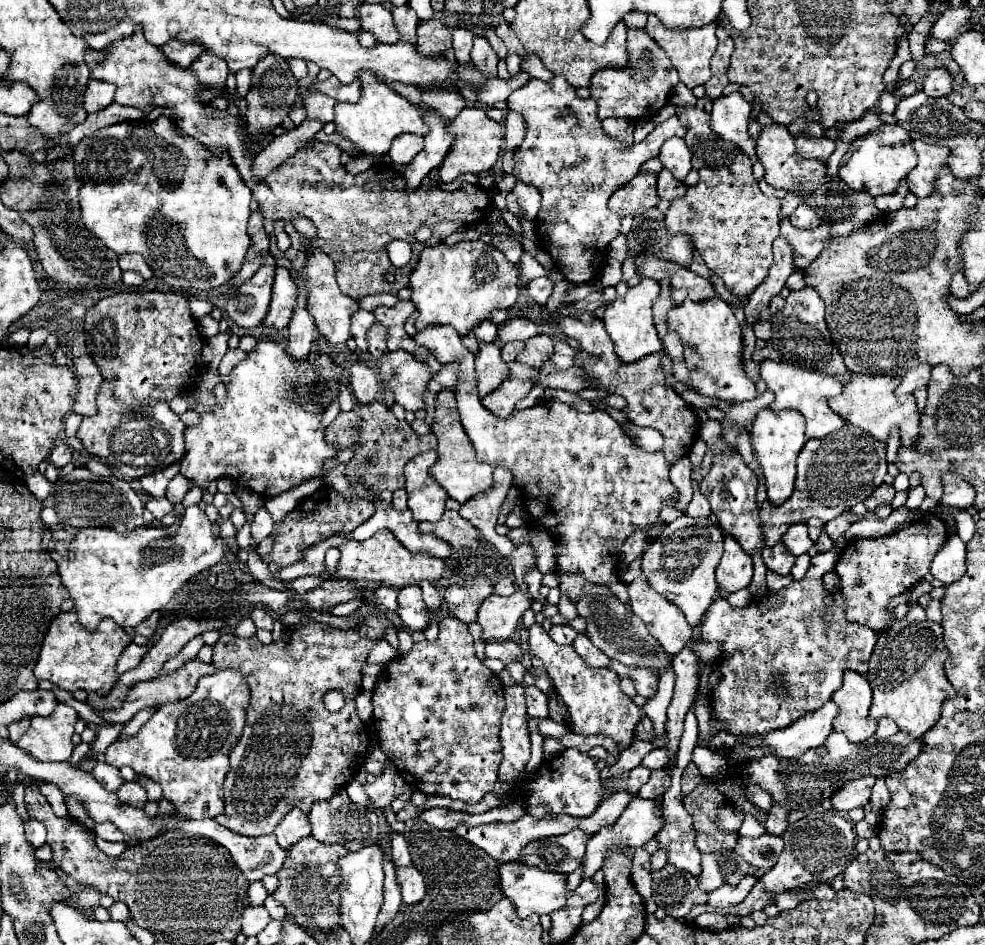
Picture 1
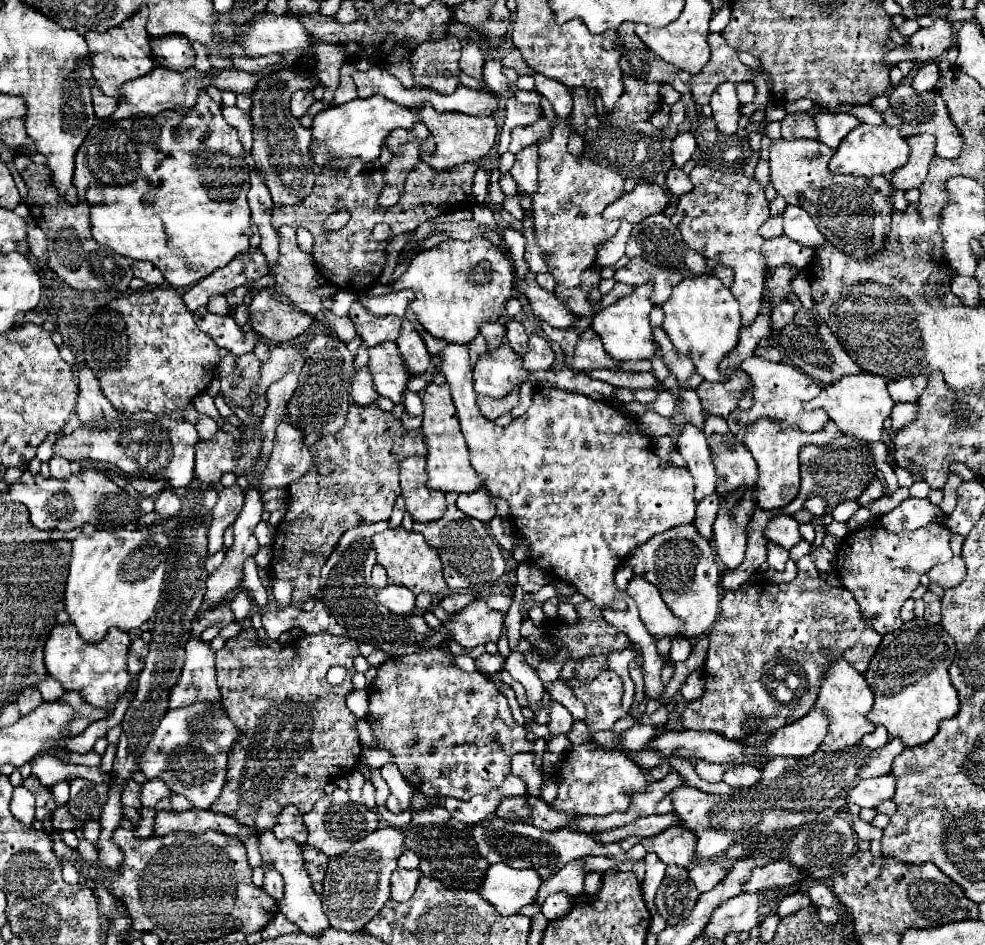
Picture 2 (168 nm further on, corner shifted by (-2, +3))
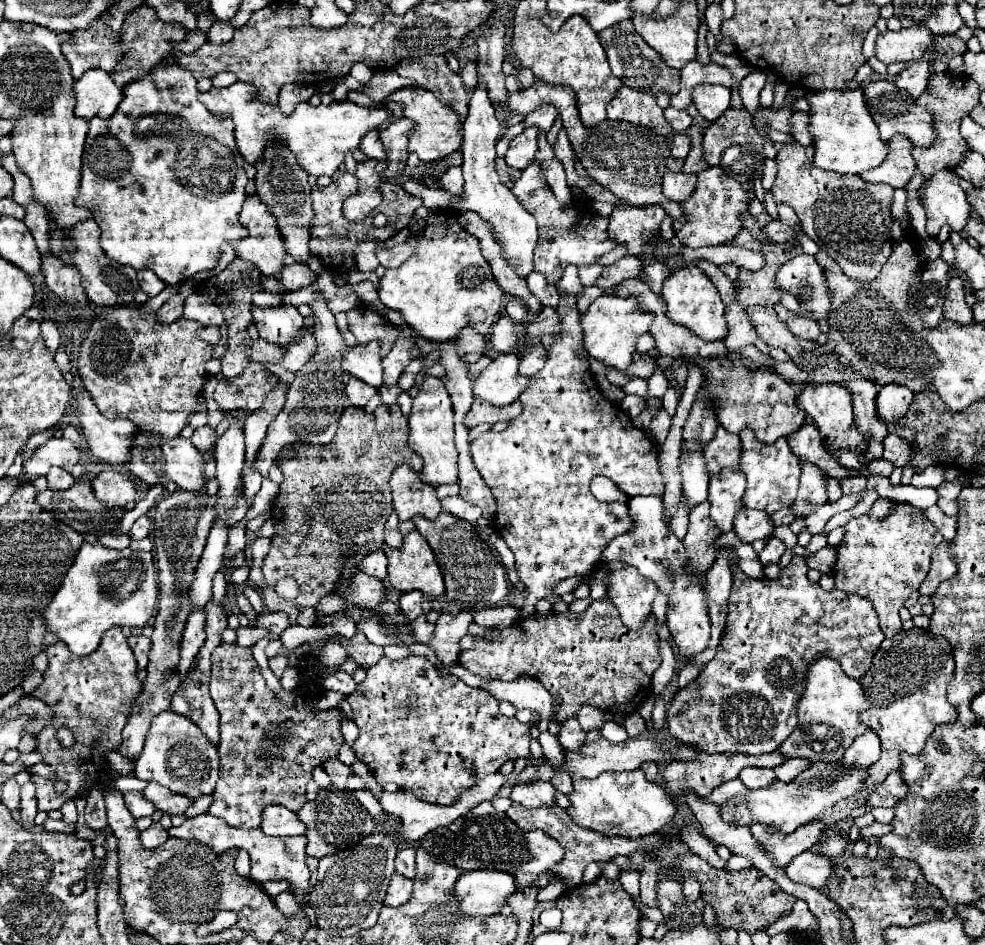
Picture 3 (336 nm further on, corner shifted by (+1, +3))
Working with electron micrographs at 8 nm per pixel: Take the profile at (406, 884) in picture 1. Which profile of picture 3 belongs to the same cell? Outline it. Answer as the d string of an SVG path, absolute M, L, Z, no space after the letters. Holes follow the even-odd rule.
M393 873L391 883L387 887L387 895L385 895L385 905L399 907L399 905L407 903L409 901L409 895L411 895L411 887L413 887L413 881L411 879L405 879L405 877Z

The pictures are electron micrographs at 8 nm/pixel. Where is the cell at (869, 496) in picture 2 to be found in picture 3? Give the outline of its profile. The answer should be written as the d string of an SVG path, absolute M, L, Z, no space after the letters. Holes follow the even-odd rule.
M847 477L847 479L841 479L841 489L843 489L845 495L861 493L861 491L865 491L865 485L867 485L867 477Z

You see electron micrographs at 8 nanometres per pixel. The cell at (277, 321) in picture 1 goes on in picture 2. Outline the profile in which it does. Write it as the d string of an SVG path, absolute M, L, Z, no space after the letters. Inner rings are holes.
M270 287L258 291L258 295L250 303L250 309L252 329L270 339L272 343L286 343L298 337L314 321L308 313L294 311L292 305L278 301L272 295Z

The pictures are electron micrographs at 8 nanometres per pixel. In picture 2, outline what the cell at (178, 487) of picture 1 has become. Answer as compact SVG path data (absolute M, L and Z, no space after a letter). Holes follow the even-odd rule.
M164 489L158 499L156 499L156 513L162 517L162 519L170 519L172 515L176 515L182 507L182 497L176 495L174 489Z

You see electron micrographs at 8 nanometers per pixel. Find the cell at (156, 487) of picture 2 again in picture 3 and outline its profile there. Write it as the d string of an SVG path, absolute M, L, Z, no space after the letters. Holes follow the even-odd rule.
M101 471L91 479L91 487L95 497L111 509L125 507L127 503L135 501L137 487L129 477L123 477L121 473L115 471Z

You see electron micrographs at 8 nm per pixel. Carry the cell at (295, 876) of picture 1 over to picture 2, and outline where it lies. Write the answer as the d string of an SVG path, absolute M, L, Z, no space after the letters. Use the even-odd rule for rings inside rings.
M302 845L302 853L304 853L304 867L312 879L312 887L316 891L316 895L320 895L322 879L326 875L326 867L328 867L328 857L310 845Z

